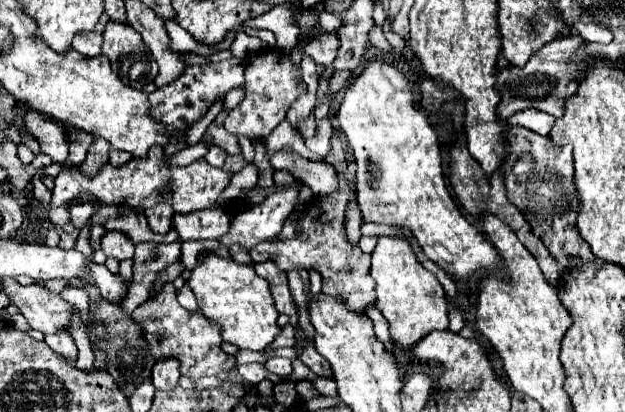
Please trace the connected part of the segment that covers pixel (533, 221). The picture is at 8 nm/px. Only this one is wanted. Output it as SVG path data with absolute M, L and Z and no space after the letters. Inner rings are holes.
M511 127L509 129L509 149L511 149L509 161L503 167L507 199L525 215L535 237L539 237L543 241L543 245L549 249L549 253L559 261L559 265L565 271L575 269L575 263L571 259L581 259L585 263L599 261L591 253L589 245L585 245L585 241L577 229L577 215L579 215L581 199L579 199L579 193L573 183L571 145L557 147L557 145L553 145L553 141L549 137L537 135L525 127ZM523 155L531 155L533 167L531 167L531 171L527 171L523 175L515 175L513 165Z

